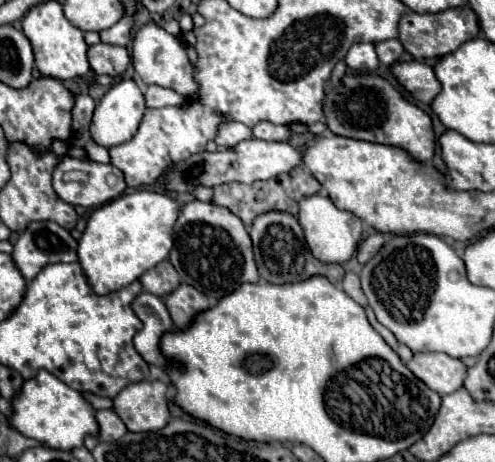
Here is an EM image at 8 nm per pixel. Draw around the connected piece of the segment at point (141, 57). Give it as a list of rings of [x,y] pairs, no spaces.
[[[147,22],[137,30],[137,34],[133,38],[131,58],[133,58],[133,66],[135,66],[137,76],[145,84],[157,84],[157,86],[163,86],[163,88],[171,88],[185,98],[187,96],[191,98],[191,96],[197,94],[197,84],[193,80],[193,66],[187,58],[185,42],[179,36],[165,32],[155,22]]]

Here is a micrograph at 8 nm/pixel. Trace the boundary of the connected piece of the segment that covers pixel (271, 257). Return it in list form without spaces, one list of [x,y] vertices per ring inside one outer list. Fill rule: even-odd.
[[[263,212],[253,220],[253,226],[249,230],[249,236],[253,240],[253,252],[255,252],[255,262],[259,268],[261,278],[265,278],[271,284],[287,284],[287,282],[301,282],[307,280],[315,274],[327,276],[335,286],[341,284],[341,278],[345,274],[341,264],[325,264],[317,260],[303,238],[303,230],[297,222],[297,218],[289,212]]]

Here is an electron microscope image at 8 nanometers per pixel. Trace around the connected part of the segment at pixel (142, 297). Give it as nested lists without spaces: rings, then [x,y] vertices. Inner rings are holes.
[[[141,292],[133,302],[133,310],[139,316],[139,320],[143,322],[143,328],[133,338],[135,350],[141,354],[141,358],[147,364],[155,364],[159,368],[169,366],[171,360],[167,356],[163,356],[163,352],[159,348],[161,336],[165,332],[173,330],[171,316],[169,316],[163,300],[155,294]]]

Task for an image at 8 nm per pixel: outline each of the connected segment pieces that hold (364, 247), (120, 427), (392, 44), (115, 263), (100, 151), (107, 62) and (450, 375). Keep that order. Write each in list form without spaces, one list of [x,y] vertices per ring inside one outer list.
[[[371,234],[369,238],[365,238],[361,244],[359,244],[359,250],[357,250],[357,260],[359,264],[367,264],[379,250],[381,246],[385,244],[385,236],[383,234]]]
[[[97,410],[97,422],[101,428],[101,432],[99,432],[101,442],[119,440],[127,432],[123,420],[113,410]]]
[[[385,40],[385,42],[375,44],[375,48],[377,48],[377,56],[379,56],[381,64],[387,64],[387,66],[395,64],[397,58],[399,58],[399,56],[403,54],[403,50],[405,50],[399,40]]]
[[[149,190],[121,194],[119,198],[95,208],[79,240],[79,262],[91,288],[99,294],[111,294],[135,282],[143,272],[169,258],[173,248],[173,224],[181,212],[175,198]]]
[[[89,140],[89,142],[85,144],[85,150],[87,150],[89,158],[95,160],[95,162],[105,162],[105,164],[109,162],[109,152],[107,152],[105,146],[97,146],[93,140]]]
[[[103,42],[91,46],[87,50],[87,58],[95,74],[109,74],[109,76],[121,76],[131,62],[129,52],[125,48],[103,44]]]
[[[419,352],[407,362],[407,368],[439,396],[461,388],[467,372],[467,366],[461,360],[443,352]]]

